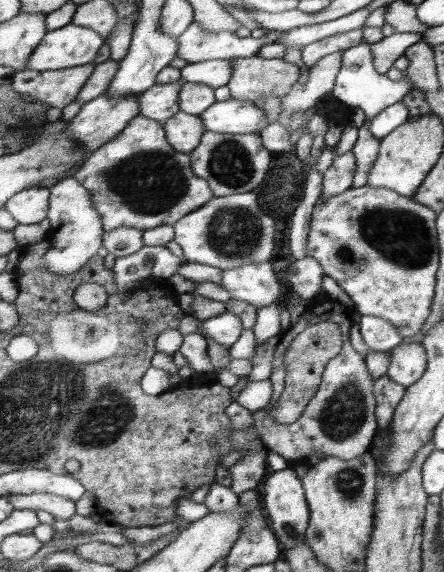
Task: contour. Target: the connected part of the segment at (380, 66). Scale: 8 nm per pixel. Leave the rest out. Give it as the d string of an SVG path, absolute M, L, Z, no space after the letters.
M394 32L384 40L371 44L371 49L374 55L374 68L379 74L387 74L394 66L394 62L405 56L406 51L419 40L422 40L422 35L419 33Z

